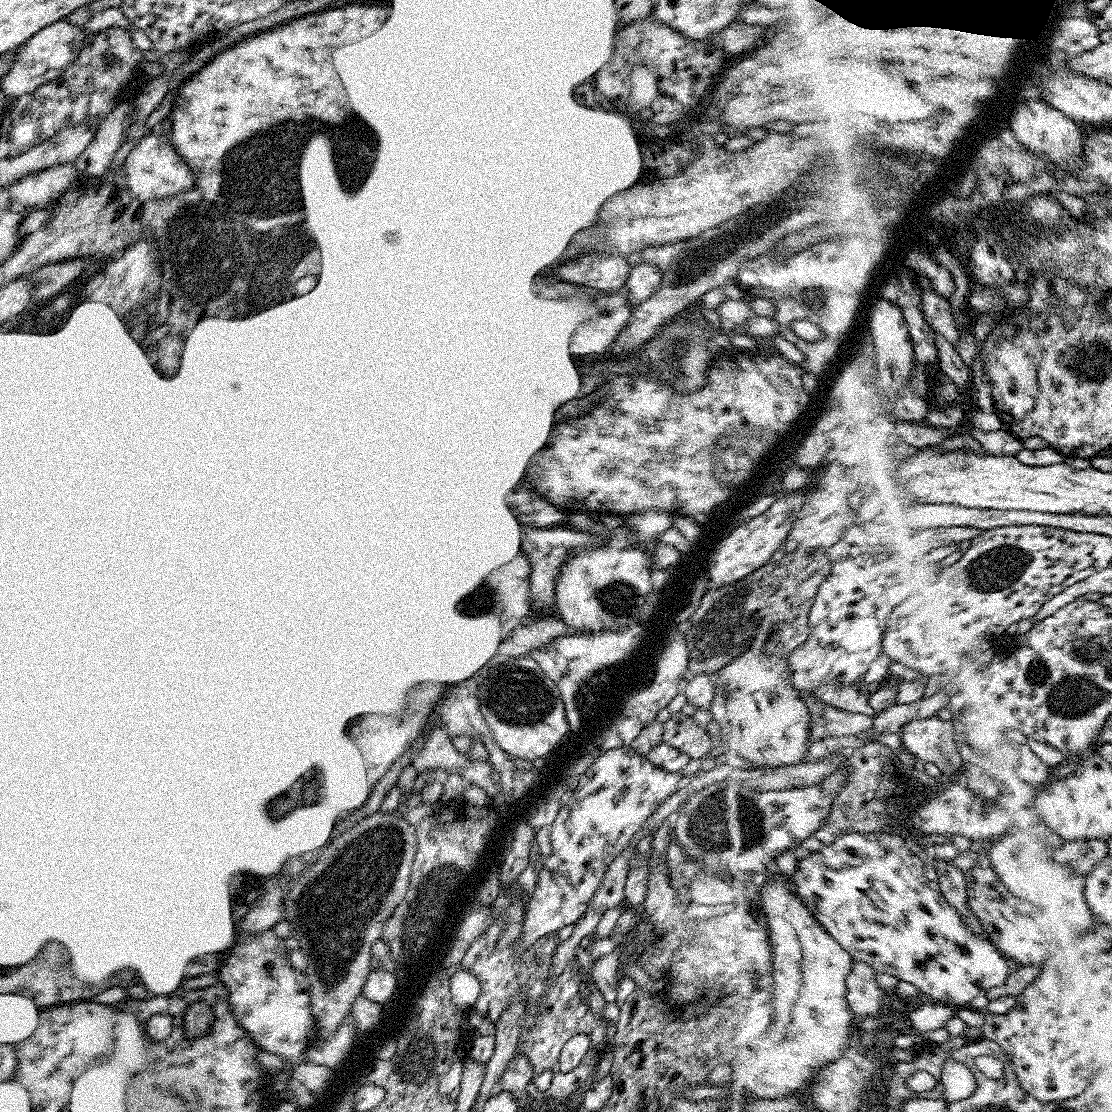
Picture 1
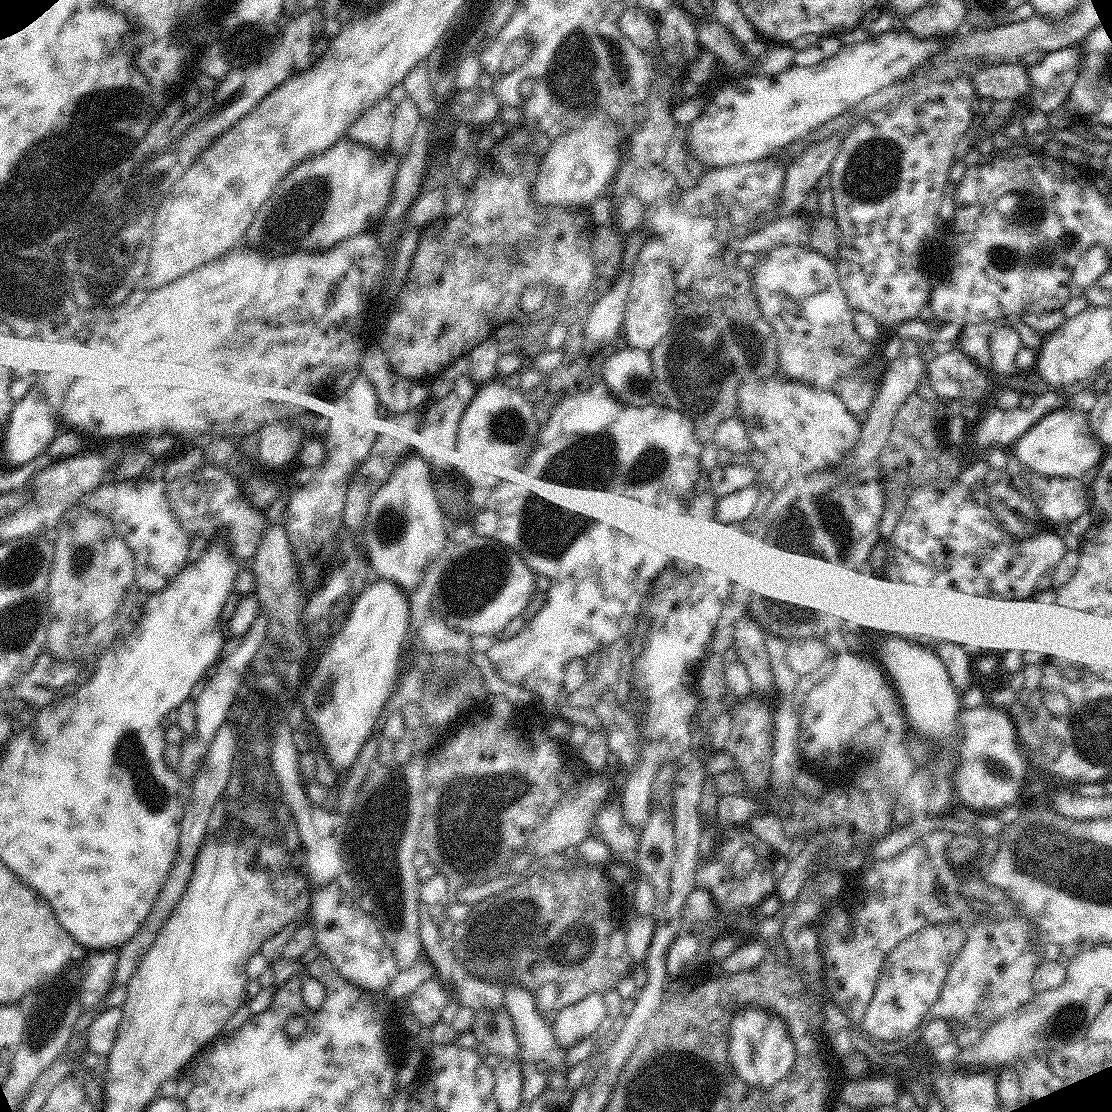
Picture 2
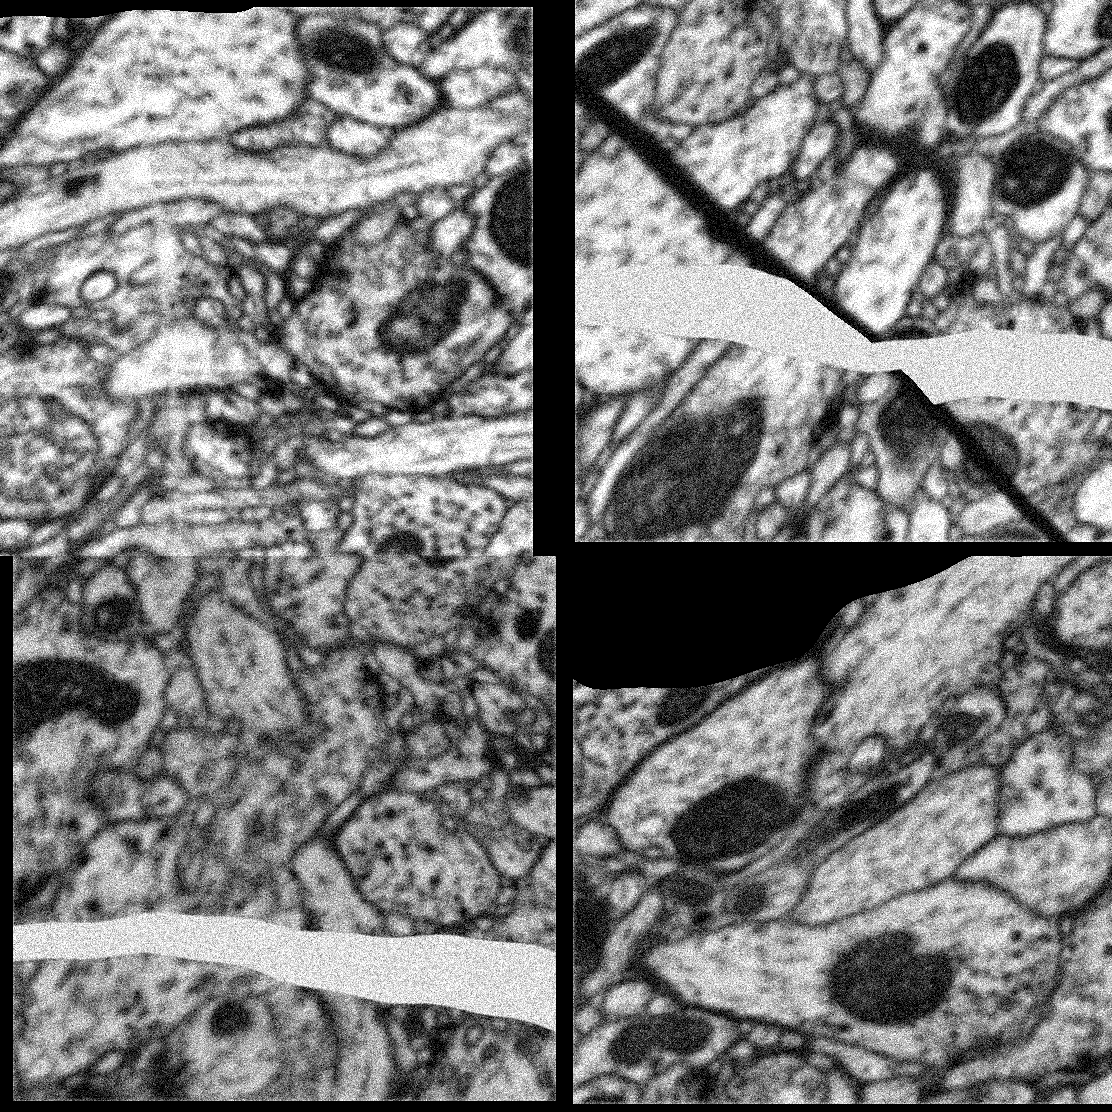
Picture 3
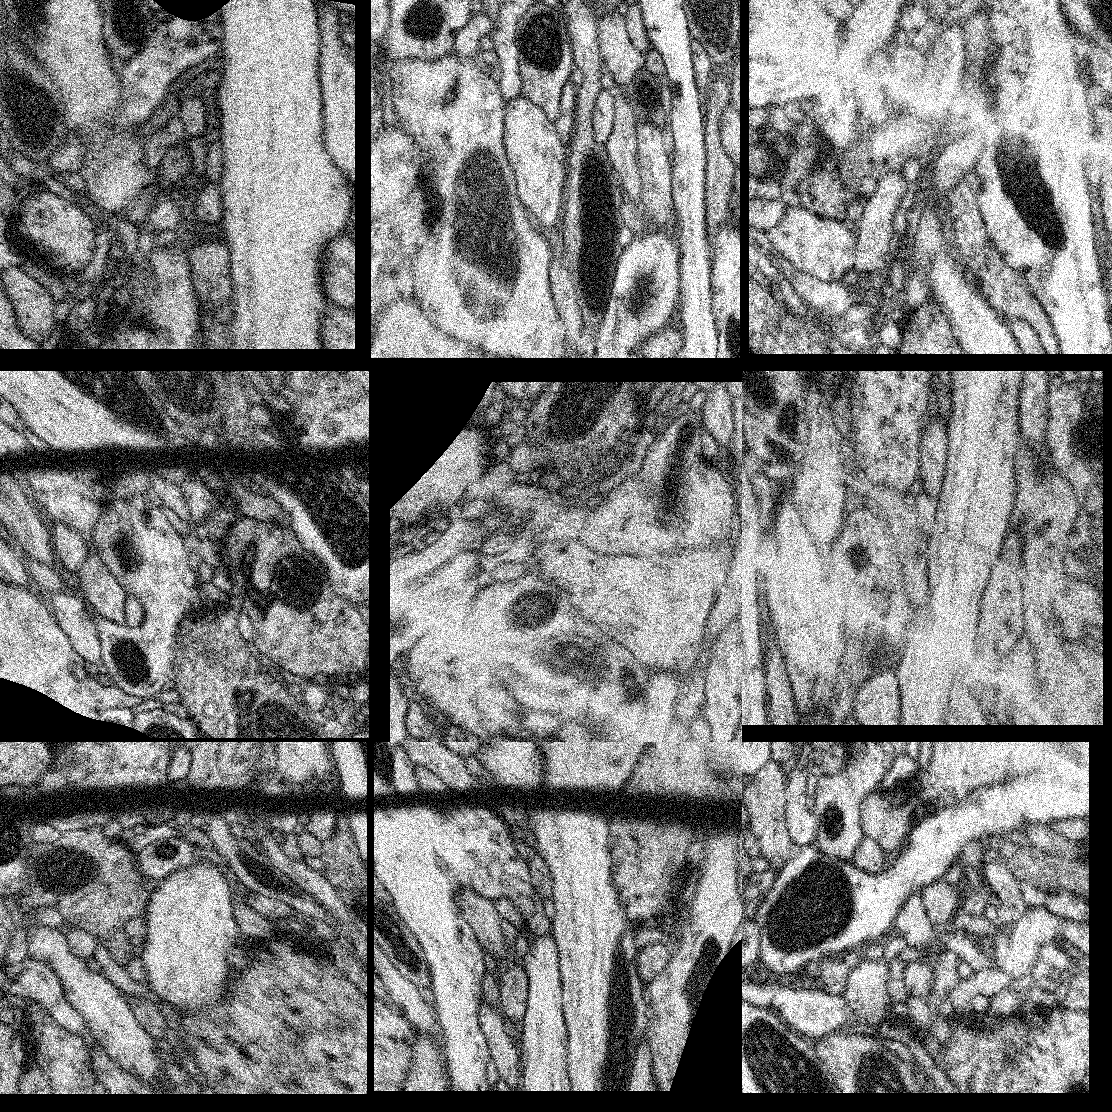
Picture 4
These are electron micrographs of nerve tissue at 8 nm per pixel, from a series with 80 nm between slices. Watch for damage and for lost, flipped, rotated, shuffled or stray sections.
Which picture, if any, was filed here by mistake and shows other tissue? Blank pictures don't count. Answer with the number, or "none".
4

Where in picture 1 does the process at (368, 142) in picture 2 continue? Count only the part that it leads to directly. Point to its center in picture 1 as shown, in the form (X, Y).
(600, 271)

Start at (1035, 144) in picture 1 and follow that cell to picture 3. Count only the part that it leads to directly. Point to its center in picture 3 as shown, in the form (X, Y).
(352, 137)

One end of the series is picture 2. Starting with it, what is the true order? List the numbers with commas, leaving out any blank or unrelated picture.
2, 1, 3

